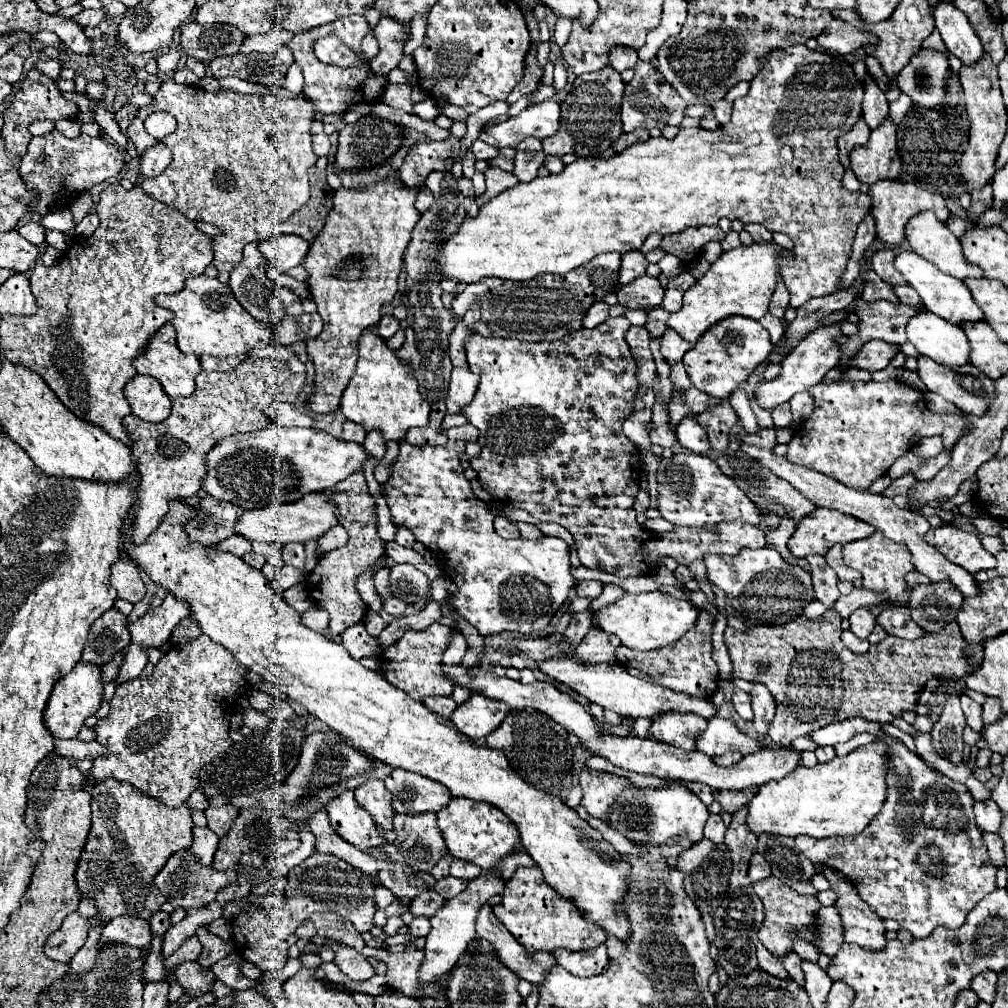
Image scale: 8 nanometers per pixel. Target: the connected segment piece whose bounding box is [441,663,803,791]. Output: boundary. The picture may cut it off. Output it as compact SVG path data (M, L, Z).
M463 663L447 667L441 665L441 671L445 673L445 677L459 687L467 687L471 693L481 693L489 699L497 699L503 703L509 703L513 709L537 709L545 715L549 715L553 721L557 721L559 725L563 725L567 731L573 731L581 743L587 745L587 749L595 751L597 755L605 757L607 761L611 761L615 767L627 769L627 771L635 771L635 773L649 773L649 775L657 775L663 779L679 779L679 781L699 781L709 785L711 789L745 789L751 785L763 785L767 781L773 779L783 779L785 775L789 775L791 771L795 771L803 761L801 761L801 753L793 751L793 749L781 749L781 747L765 747L753 755L745 755L739 763L735 763L733 767L717 767L713 765L713 761L699 751L681 751L679 747L671 747L667 743L655 741L655 739L639 739L639 737L615 737L609 733L603 733L599 729L599 725L595 723L595 719L567 693L557 691L551 683L541 683L535 681L531 685L523 685L521 681L513 681L507 677L497 677L491 671L483 671L479 667L467 669Z

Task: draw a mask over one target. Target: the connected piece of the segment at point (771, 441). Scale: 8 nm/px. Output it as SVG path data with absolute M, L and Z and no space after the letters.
M775 427L773 429L759 429L755 435L747 435L745 431L739 433L739 443L753 443L757 447L767 447L773 449L775 447Z

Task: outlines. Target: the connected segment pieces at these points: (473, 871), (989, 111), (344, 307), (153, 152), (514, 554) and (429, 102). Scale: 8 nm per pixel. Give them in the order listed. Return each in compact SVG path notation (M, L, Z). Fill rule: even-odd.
M453 859L453 863L451 863L451 875L453 875L453 877L471 881L471 879L475 879L479 873L481 873L481 867L477 867L477 865L469 863L469 861Z
M987 53L983 55L981 63L973 65L973 67L963 65L959 79L961 79L963 91L965 91L965 109L967 109L967 117L969 117L969 123L971 123L969 145L967 145L967 149L961 157L959 169L961 169L963 181L967 183L969 189L981 189L995 175L995 161L997 161L999 145L1003 143L1003 137L1007 133L1007 111L1005 111L1003 97L1001 97L1001 91L999 91L997 69L991 63Z
M393 177L365 191L339 189L335 193L335 207L305 257L303 267L309 275L309 293L323 319L323 331L307 341L307 357L315 365L315 389L307 399L307 407L315 413L327 415L339 407L339 397L355 371L359 335L379 323L379 309L391 303L397 293L403 255L411 241L411 231L421 217L413 207L415 195L417 191L401 187L399 179ZM349 259L361 261L363 271L357 281L339 279L337 275Z
M157 143L153 147L147 147L147 151L143 151L141 173L145 177L153 177L151 173L161 173L167 167L167 163L171 163L171 151L163 143Z
M449 439L445 445L425 445L415 447L407 441L401 441L399 455L391 467L391 477L381 485L381 495L387 499L391 521L397 527L407 527L417 541L429 547L437 559L443 573L451 577L457 585L457 593L451 599L451 607L469 621L481 637L497 635L501 631L517 631L523 635L543 633L555 611L567 599L571 585L575 585L573 575L569 573L569 549L563 539L541 537L541 539L501 539L494 529L495 516L490 506L477 499L471 483L463 475L459 453L465 451L465 441Z
M423 99L415 105L415 111L421 119L425 121L433 121L437 115L439 115L439 105L433 101L433 99Z

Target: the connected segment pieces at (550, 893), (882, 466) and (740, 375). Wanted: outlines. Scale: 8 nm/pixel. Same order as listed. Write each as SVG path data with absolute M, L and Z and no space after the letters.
M517 867L515 875L505 885L503 901L493 907L493 913L527 949L527 953L555 953L557 949L589 951L607 941L607 935L597 925L587 923L573 903L561 899L557 891L545 883L539 867Z
M895 379L885 382L823 380L813 385L809 393L815 409L811 417L797 427L789 443L787 459L813 467L857 491L871 487L873 481L889 471L895 459L913 449L923 437L939 435L945 449L951 451L955 443L973 429L965 415L935 413L927 409L921 391Z
M735 315L733 319L723 319L721 323L717 323L717 327L709 329L697 341L697 345L685 353L683 365L689 379L699 391L711 397L729 399L729 395L743 381L747 381L747 377L755 371L755 367L767 361L769 353L771 353L769 333L761 327L761 323L755 319L745 319Z

